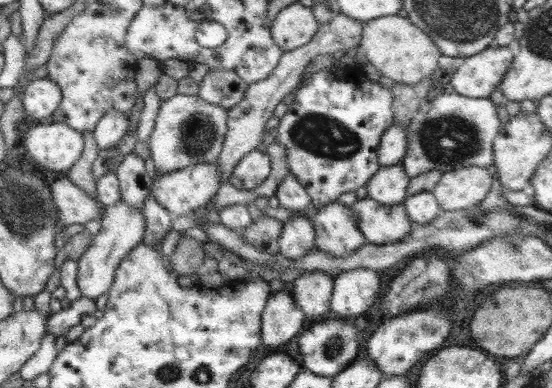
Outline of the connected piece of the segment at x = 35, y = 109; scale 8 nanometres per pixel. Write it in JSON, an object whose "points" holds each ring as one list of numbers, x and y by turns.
{"points":[[34,78,22,92,24,113,48,121,62,100,60,87,48,78]]}

